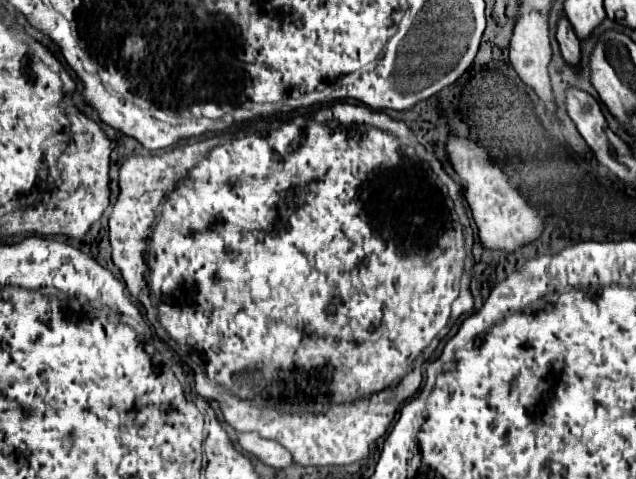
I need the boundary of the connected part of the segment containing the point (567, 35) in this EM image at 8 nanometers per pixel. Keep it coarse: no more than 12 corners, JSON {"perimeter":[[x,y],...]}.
{"perimeter":[[562,16],[556,40],[568,64],[580,60],[580,40]]}

